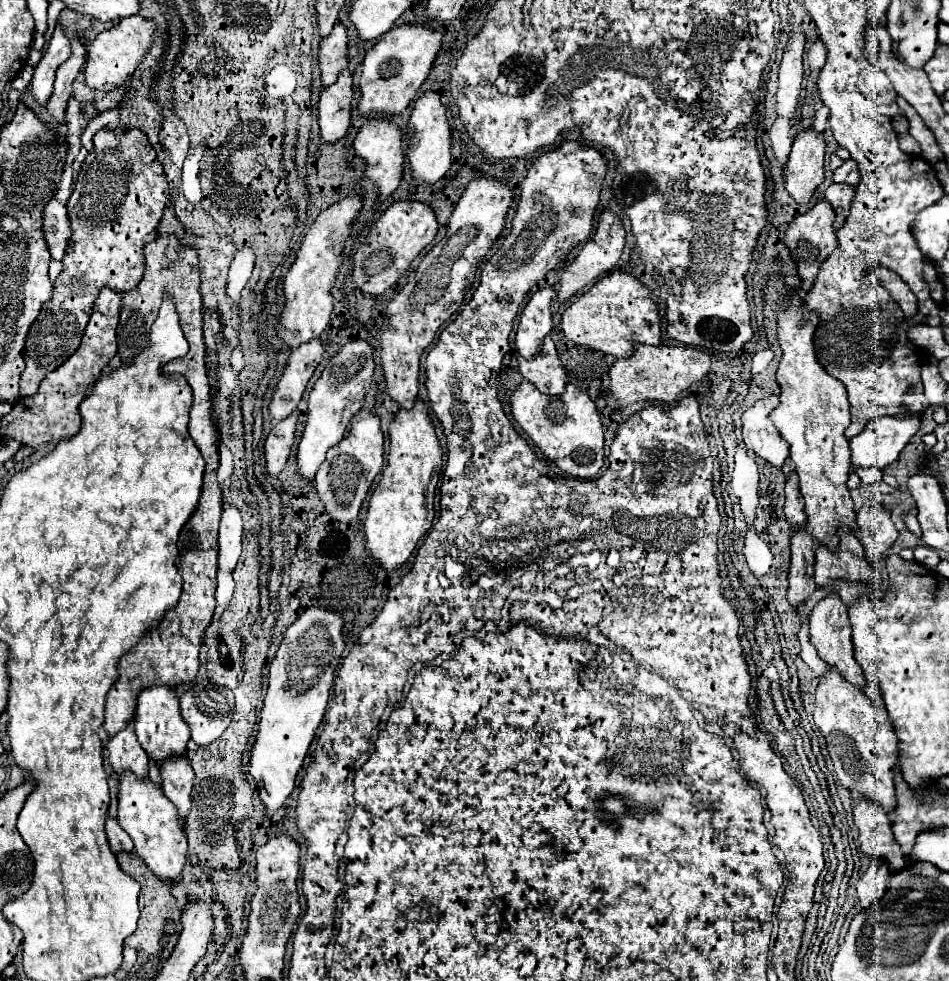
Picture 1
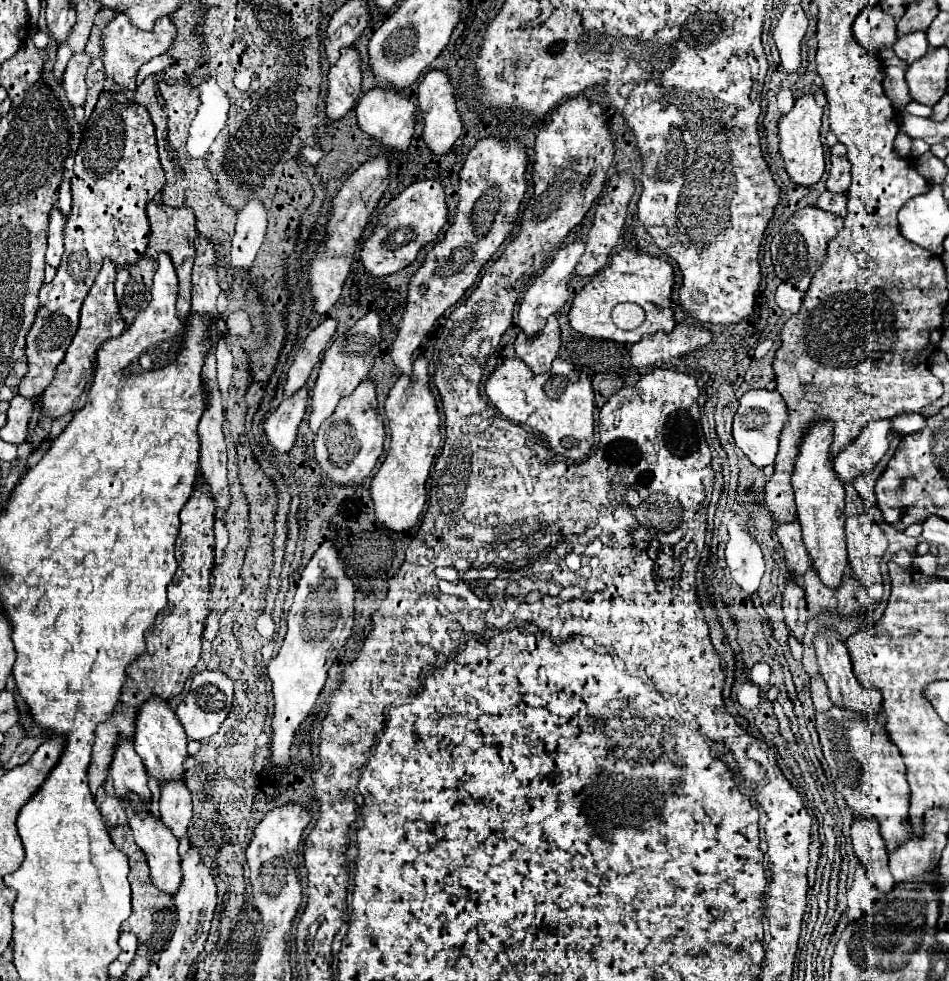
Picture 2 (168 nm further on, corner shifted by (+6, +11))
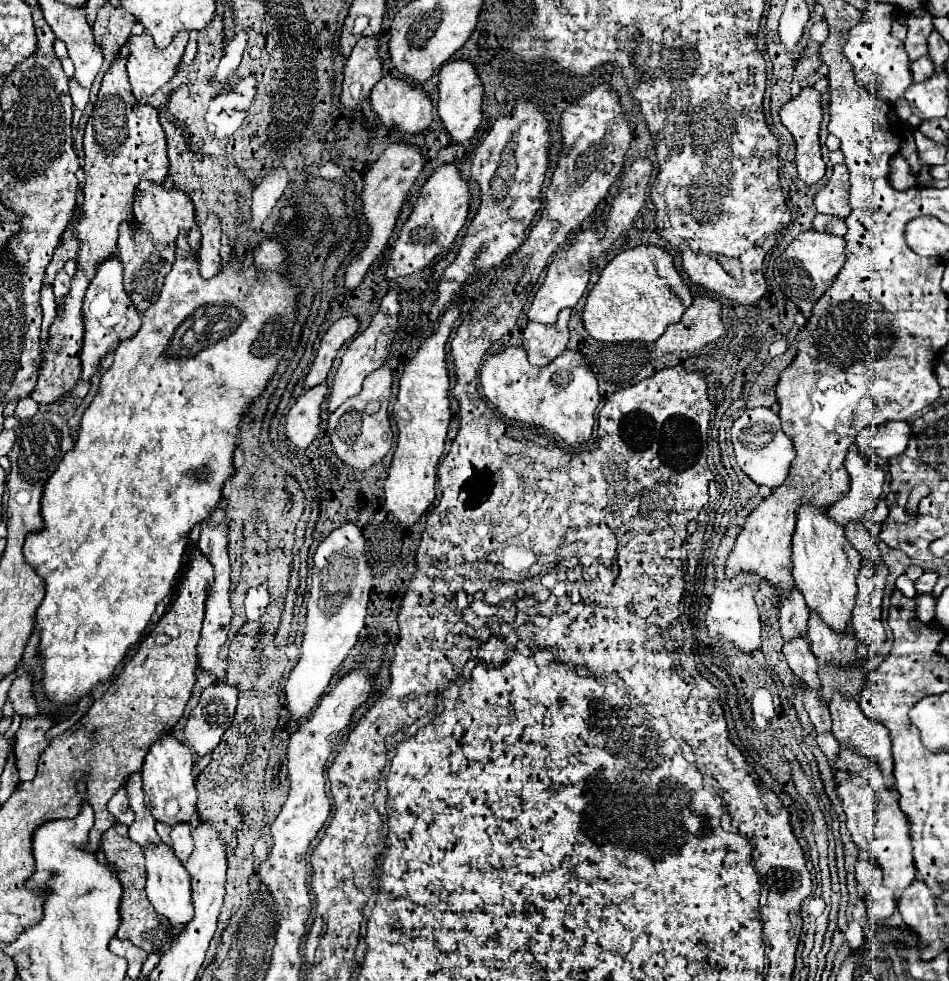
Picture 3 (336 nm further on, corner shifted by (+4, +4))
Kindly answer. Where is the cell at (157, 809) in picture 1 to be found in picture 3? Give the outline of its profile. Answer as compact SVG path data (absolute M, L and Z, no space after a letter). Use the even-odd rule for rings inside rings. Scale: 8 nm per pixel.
M150 845L146 851L146 893L154 907L154 911L162 917L166 917L174 927L184 927L188 921L192 921L192 891L190 891L190 877L184 869L184 865L178 861L178 857L172 853L168 845Z

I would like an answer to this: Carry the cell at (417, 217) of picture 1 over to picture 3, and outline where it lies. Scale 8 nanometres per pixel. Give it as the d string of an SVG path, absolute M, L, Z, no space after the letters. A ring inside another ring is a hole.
M456 163L442 165L422 187L416 207L410 219L402 225L396 245L390 253L390 263L386 269L388 279L398 279L410 275L414 271L424 269L436 255L444 253L456 239L458 231L464 227L468 219L470 207L470 187L468 181L460 175Z

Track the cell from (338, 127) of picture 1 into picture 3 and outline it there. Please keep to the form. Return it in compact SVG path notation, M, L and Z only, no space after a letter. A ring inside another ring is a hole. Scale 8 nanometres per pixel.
M364 37L356 43L344 67L344 85L340 103L354 109L362 103L372 87L382 79L382 59L378 55L378 37Z

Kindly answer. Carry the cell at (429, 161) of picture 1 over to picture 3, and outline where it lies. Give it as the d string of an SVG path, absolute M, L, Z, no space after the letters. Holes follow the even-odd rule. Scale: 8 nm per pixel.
M456 59L442 67L438 83L438 115L448 133L452 135L452 139L466 141L476 133L482 121L482 97L484 97L484 87L474 63L466 59Z

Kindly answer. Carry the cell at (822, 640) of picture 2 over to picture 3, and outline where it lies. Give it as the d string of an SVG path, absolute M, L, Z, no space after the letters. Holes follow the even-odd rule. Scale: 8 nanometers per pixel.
M836 693L834 699L828 703L830 707L830 715L832 715L832 735L836 737L836 741L840 743L840 747L852 747L852 751L868 757L870 761L874 761L874 765L880 765L880 771L886 777L892 777L892 743L890 743L890 735L888 729L882 723L872 721L860 707L856 701L846 699L842 693Z

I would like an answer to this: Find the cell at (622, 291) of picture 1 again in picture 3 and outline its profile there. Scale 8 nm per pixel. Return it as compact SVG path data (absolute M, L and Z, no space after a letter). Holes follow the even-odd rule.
M640 245L630 251L620 253L604 267L598 283L592 287L592 291L586 297L582 319L584 319L584 327L586 327L588 335L598 341L610 341L610 343L656 341L662 337L662 333L666 331L668 325L680 321L680 317L690 307L690 303L692 303L691 290L686 281L680 277L680 273L676 271L672 255L662 247Z

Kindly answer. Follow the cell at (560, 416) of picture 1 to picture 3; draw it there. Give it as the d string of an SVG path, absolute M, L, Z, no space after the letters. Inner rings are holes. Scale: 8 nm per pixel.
M506 347L484 361L480 383L486 399L516 423L540 425L566 445L580 445L592 435L594 411L600 401L598 379L578 351L566 349L546 367L534 367L528 363L524 347Z

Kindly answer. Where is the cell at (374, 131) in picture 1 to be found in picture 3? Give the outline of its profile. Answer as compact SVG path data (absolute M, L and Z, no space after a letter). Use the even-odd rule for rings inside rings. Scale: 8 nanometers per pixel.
M384 75L376 83L376 87L372 89L370 101L372 101L372 109L378 115L378 119L390 129L398 129L402 133L414 135L414 133L424 131L432 123L434 105L432 105L430 95L424 89L408 83L406 79L400 79L400 77L394 77L394 75Z

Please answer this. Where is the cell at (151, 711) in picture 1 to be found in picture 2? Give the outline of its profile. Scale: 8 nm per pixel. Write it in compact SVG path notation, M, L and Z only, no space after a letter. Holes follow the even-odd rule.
M152 696L144 702L142 708L138 708L136 714L136 730L134 730L134 746L138 756L142 758L146 772L156 776L158 780L170 780L180 778L184 772L184 760L188 756L186 752L186 732L182 730L182 724L178 722L178 716L170 708L168 702L162 702L162 698Z

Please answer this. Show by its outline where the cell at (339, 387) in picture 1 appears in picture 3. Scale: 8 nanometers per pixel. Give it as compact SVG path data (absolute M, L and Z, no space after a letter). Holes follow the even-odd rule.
M392 287L392 289L384 295L384 299L382 299L382 303L380 303L380 307L378 307L378 311L376 311L376 315L372 317L370 327L368 327L366 331L358 333L358 335L354 337L354 341L348 345L348 349L344 351L340 369L338 369L336 377L334 377L332 393L328 395L328 409L330 409L330 411L334 411L336 407L340 407L346 399L358 395L360 389L362 389L362 381L364 381L372 371L376 371L378 367L384 365L384 361L386 361L386 357L388 357L388 353L390 353L390 343L392 343L394 333L396 333L398 323L400 323L400 321L398 321L398 313L400 313L400 295L402 295L402 291L404 291L404 289L400 289L400 287Z

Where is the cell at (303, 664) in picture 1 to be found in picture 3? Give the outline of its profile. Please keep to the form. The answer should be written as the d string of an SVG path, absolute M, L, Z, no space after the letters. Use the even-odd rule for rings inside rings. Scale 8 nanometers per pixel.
M346 521L334 529L314 553L312 589L306 613L302 657L286 681L286 699L292 719L306 717L320 701L334 671L356 645L364 629L368 599L372 593L372 573L366 561L366 539L362 531Z

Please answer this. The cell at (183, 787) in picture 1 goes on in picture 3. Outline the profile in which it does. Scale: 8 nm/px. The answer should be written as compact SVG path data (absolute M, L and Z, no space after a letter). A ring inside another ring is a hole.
M182 823L182 825L172 827L172 841L174 841L174 855L184 863L194 849L192 835L190 835L190 825Z

